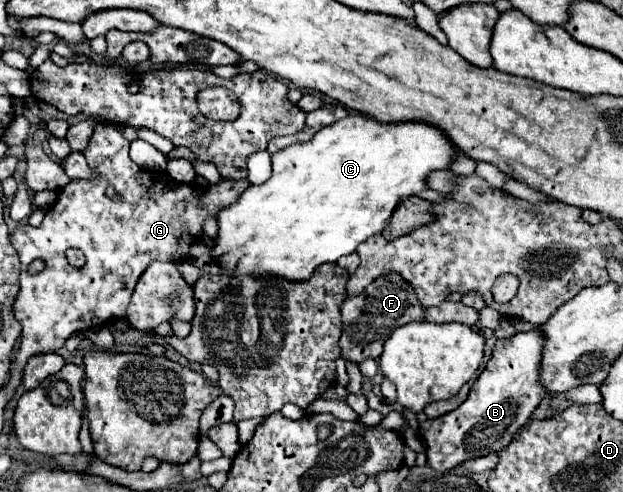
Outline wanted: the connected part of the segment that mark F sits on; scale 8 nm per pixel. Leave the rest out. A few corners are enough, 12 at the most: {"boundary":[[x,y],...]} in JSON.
{"boundary":[[400,274],[342,302],[342,358],[380,358],[424,308]]}

